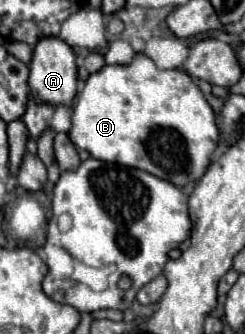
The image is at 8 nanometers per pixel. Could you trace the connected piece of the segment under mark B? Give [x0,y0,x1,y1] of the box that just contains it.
[68,54,220,188]

